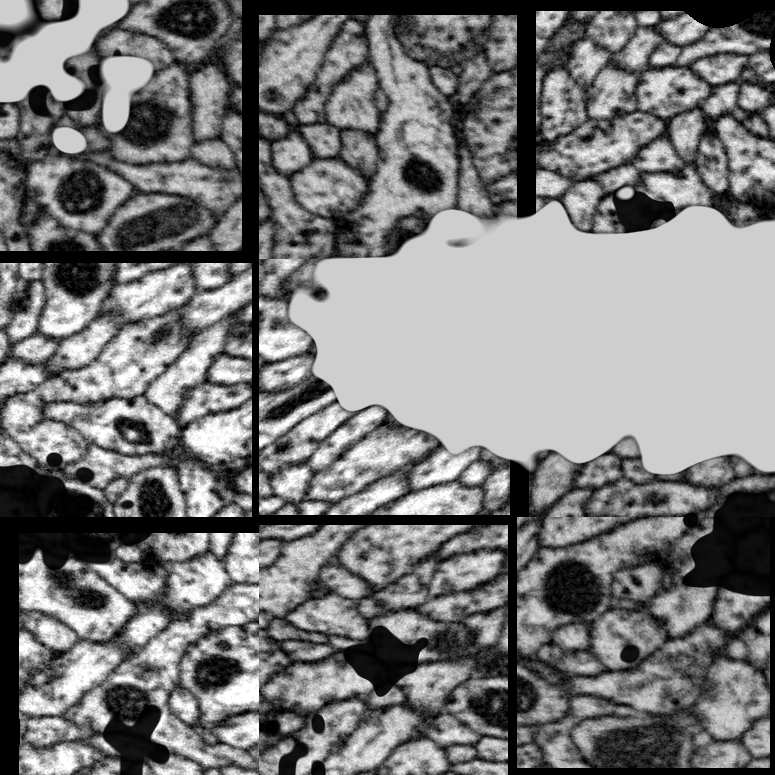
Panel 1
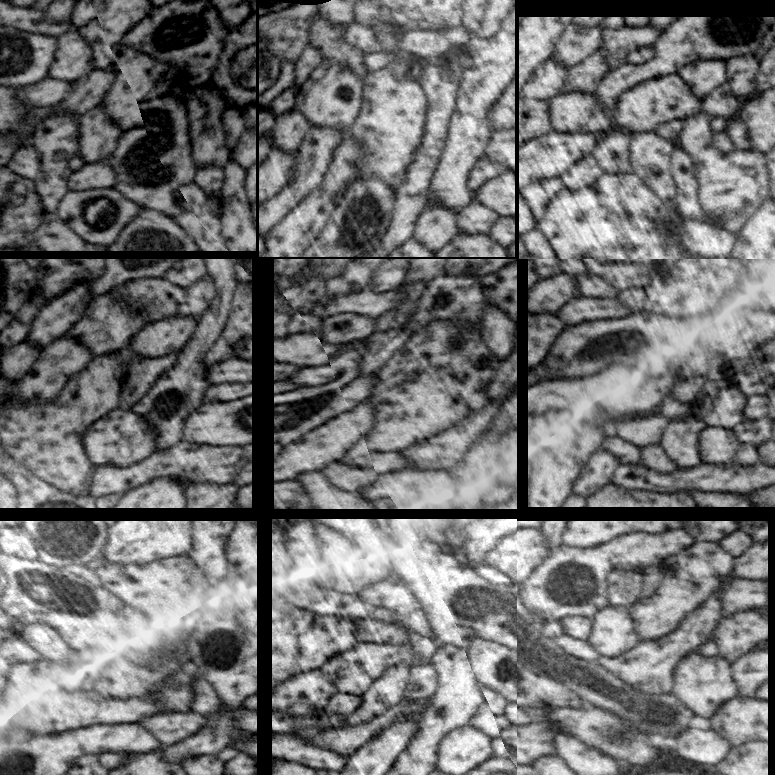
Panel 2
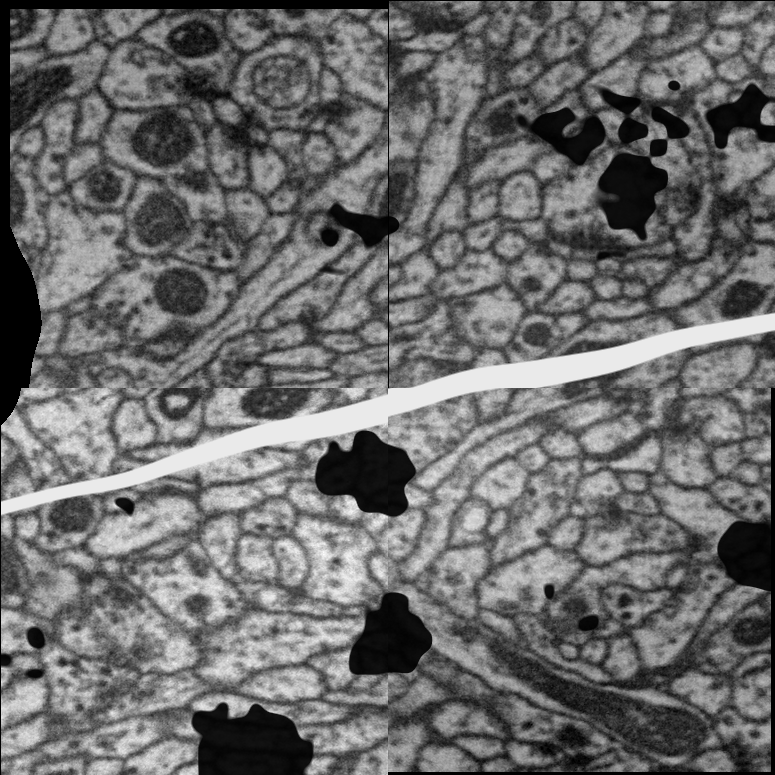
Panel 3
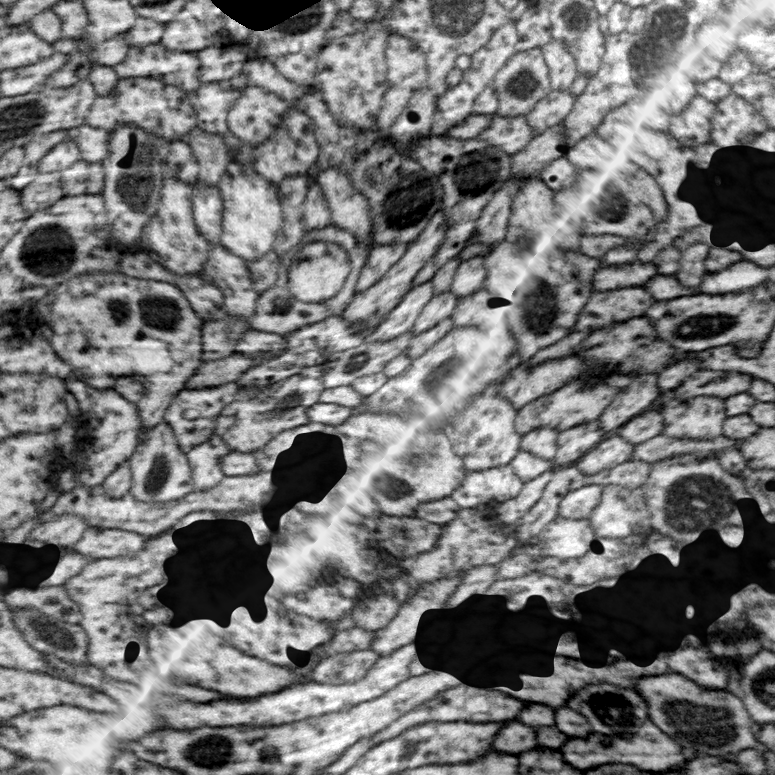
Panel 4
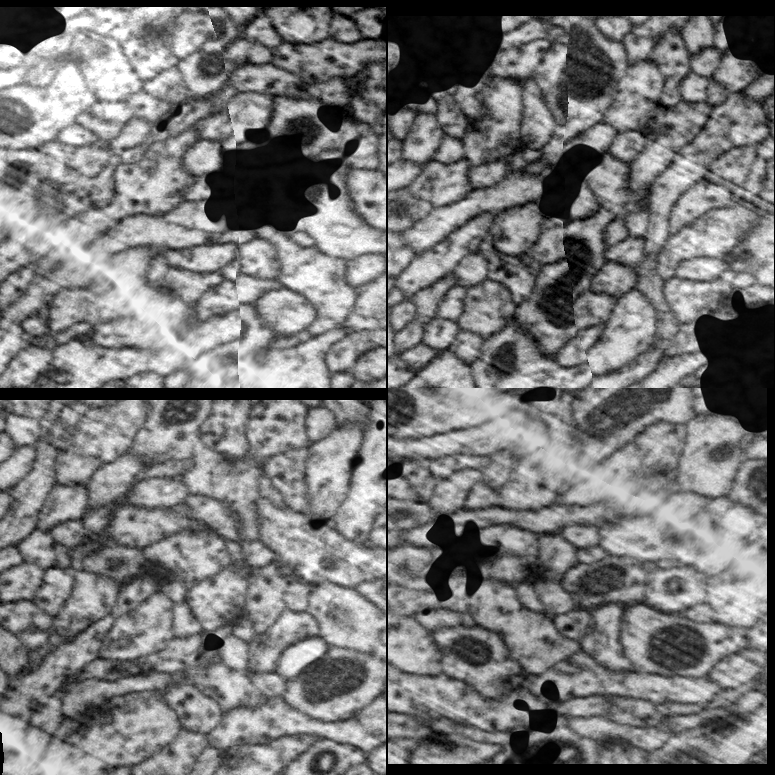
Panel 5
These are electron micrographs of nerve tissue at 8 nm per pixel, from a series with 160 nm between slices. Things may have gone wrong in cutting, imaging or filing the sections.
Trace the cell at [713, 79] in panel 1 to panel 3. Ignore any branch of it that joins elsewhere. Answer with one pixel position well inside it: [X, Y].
[719, 43]

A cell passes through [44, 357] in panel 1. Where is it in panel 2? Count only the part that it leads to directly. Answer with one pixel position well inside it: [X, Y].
[14, 363]

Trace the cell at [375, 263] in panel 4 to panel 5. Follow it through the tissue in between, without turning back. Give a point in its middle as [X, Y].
[527, 186]

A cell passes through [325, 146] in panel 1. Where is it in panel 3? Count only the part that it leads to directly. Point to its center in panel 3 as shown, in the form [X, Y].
[319, 153]

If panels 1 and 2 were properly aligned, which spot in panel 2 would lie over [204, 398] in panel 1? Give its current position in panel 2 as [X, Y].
[199, 396]

